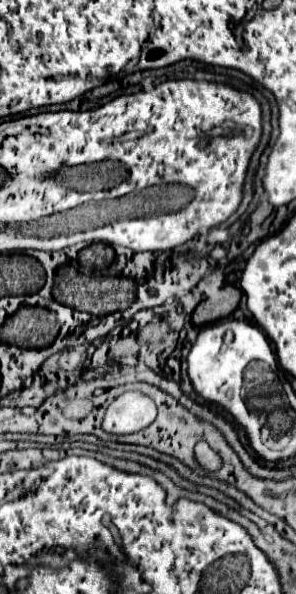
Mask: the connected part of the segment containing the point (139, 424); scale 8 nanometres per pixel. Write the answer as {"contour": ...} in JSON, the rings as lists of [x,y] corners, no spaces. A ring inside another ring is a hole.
{"contour":[[[125,392],[111,402],[105,414],[105,430],[111,434],[131,434],[153,422],[153,400],[141,392]]]}

